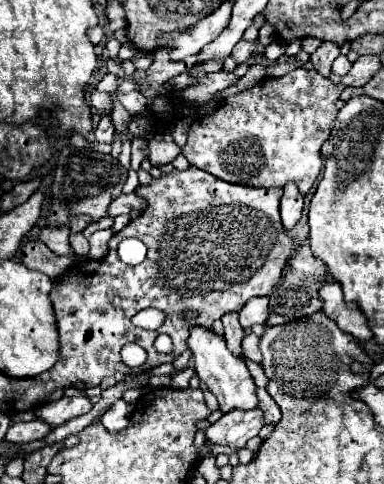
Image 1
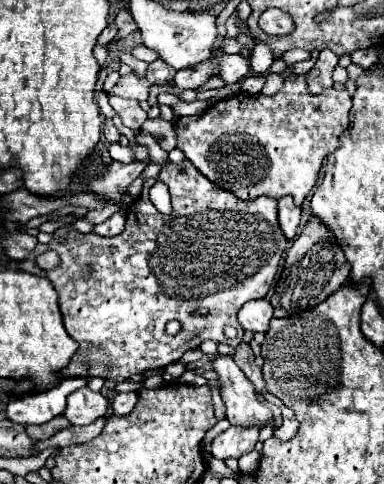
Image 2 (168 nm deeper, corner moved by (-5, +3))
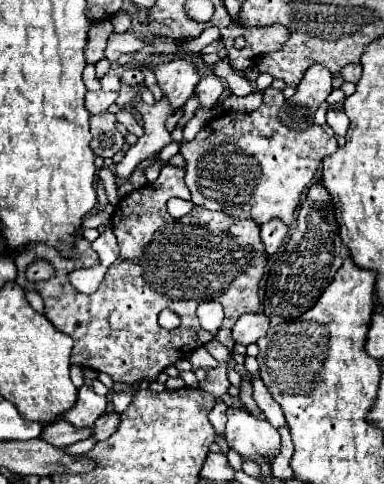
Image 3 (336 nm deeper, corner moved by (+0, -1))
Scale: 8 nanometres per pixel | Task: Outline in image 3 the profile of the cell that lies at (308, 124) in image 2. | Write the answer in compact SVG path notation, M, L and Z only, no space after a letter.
M267 88L263 90L263 96L263 104L255 112L229 110L209 120L193 140L179 142L179 154L185 158L185 182L193 194L193 204L197 206L203 206L207 210L223 210L239 218L253 218L257 224L269 222L271 218L281 218L287 226L291 226L295 222L293 214L299 206L305 186L313 180L321 160L337 150L337 138L329 136L317 124L301 132L287 128L279 118L279 110L285 102L283 92Z

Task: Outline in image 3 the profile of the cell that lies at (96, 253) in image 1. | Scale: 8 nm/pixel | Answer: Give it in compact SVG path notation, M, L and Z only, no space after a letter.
M107 222L105 232L101 232L99 238L97 238L91 246L93 246L93 250L99 254L103 266L109 268L109 266L117 260L117 256L119 256L119 246L117 246L115 234L113 234L113 230L111 230L111 222Z

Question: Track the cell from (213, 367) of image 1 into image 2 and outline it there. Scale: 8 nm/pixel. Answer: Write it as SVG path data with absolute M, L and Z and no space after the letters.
M216 356L212 360L220 380L220 394L226 404L226 418L232 426L264 428L272 424L274 416L268 406L256 398L256 390L230 356Z

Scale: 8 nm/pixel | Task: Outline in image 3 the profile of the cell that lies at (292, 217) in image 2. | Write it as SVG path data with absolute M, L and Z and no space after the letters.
M273 218L271 222L265 222L261 226L261 240L267 248L267 254L275 254L283 246L287 232L289 232L287 224L279 222L279 218Z

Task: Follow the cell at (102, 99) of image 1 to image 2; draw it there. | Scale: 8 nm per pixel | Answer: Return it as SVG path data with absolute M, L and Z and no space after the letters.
M110 96L110 104L112 104L114 112L122 118L124 126L132 128L134 132L138 132L140 126L144 124L144 120L148 118L148 114L140 108L140 102L138 100L126 100L126 98Z

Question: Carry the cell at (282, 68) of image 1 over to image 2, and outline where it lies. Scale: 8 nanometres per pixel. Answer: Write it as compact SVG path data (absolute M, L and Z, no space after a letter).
M250 74L242 80L242 92L246 94L258 94L264 86L264 76L256 76L256 74Z

